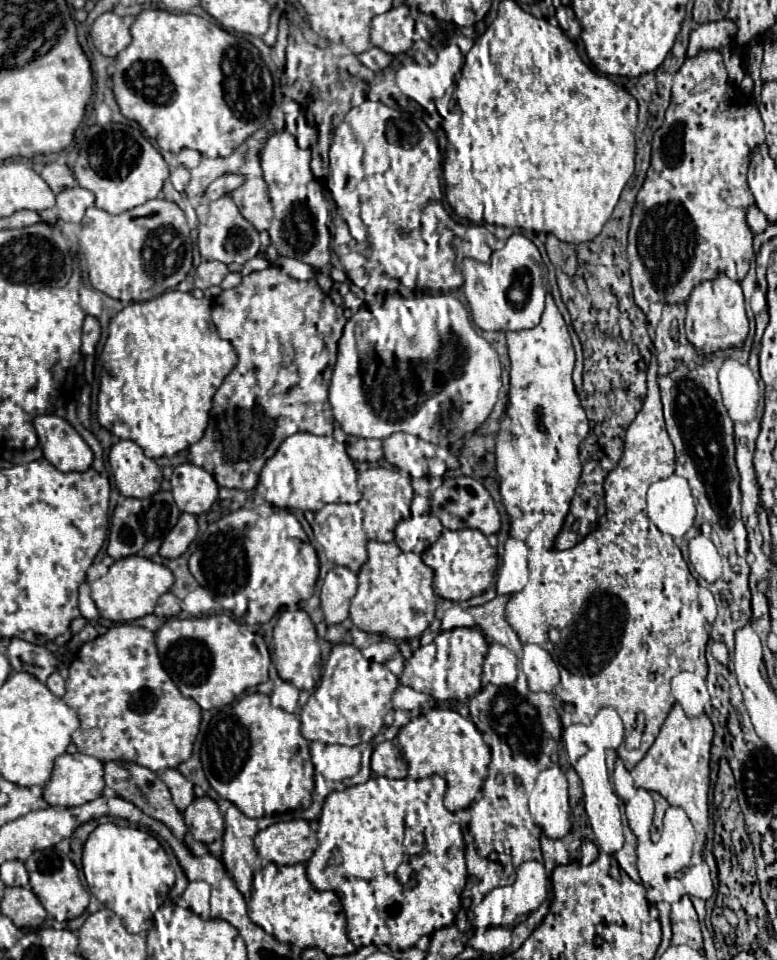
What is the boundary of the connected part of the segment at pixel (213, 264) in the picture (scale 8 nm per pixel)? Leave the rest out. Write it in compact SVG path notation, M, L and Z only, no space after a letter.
M203 261L197 267L195 275L195 287L197 289L207 289L211 285L221 285L223 277L227 275L227 265L221 265L219 261Z

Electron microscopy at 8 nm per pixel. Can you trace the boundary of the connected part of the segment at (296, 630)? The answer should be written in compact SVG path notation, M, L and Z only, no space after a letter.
M287 609L279 615L275 631L273 631L273 653L271 659L279 671L279 677L283 681L293 683L297 689L305 689L305 691L313 691L315 689L315 679L313 679L313 669L319 665L321 661L321 653L319 653L319 643L317 643L317 633L315 633L315 625L309 619L309 615L303 609Z

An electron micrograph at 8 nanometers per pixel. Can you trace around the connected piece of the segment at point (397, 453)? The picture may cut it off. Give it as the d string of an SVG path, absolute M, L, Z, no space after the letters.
M393 433L391 437L387 437L383 441L383 451L385 459L391 465L395 465L401 471L407 471L411 477L443 475L447 467L455 469L459 465L455 455L449 453L447 457L447 449L429 445L409 433Z

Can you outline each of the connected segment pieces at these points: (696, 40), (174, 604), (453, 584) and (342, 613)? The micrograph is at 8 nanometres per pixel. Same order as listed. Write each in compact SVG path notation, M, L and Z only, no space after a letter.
M715 21L715 23L699 25L697 29L691 31L687 57L695 57L699 51L707 51L707 49L719 51L729 45L735 33L737 33L737 27L733 25L733 21Z
M169 591L169 593L165 593L165 595L159 599L157 607L155 607L155 615L165 617L165 619L179 615L179 611L181 611L179 599L177 599L177 597L175 597L171 591Z
M443 529L437 543L431 545L427 551L423 551L423 561L435 573L433 579L435 595L457 603L481 595L493 583L499 565L497 549L491 547L487 543L487 537L477 529L459 529L459 531Z
M333 567L321 587L321 609L327 625L343 623L349 617L349 601L357 593L357 575L347 567Z

